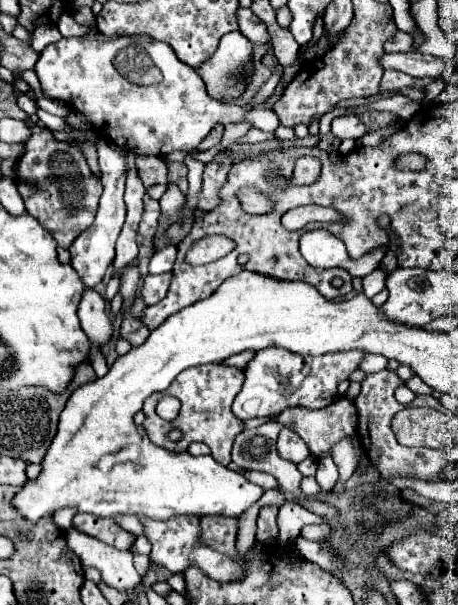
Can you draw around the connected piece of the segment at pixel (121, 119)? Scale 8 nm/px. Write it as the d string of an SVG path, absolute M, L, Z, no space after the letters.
M87 34L81 38L61 38L49 44L35 66L41 92L49 100L59 100L71 110L81 112L99 138L109 138L121 146L129 158L129 178L125 190L127 220L117 238L117 256L113 260L113 274L121 272L129 262L137 258L137 226L143 210L145 186L139 178L135 158L141 154L153 154L165 158L171 152L191 152L211 132L215 124L249 122L253 128L273 132L279 126L279 118L269 104L271 98L259 102L253 108L247 106L223 106L215 98L209 98L205 82L195 68L185 66L173 54L173 48L161 44L149 36L103 36Z

